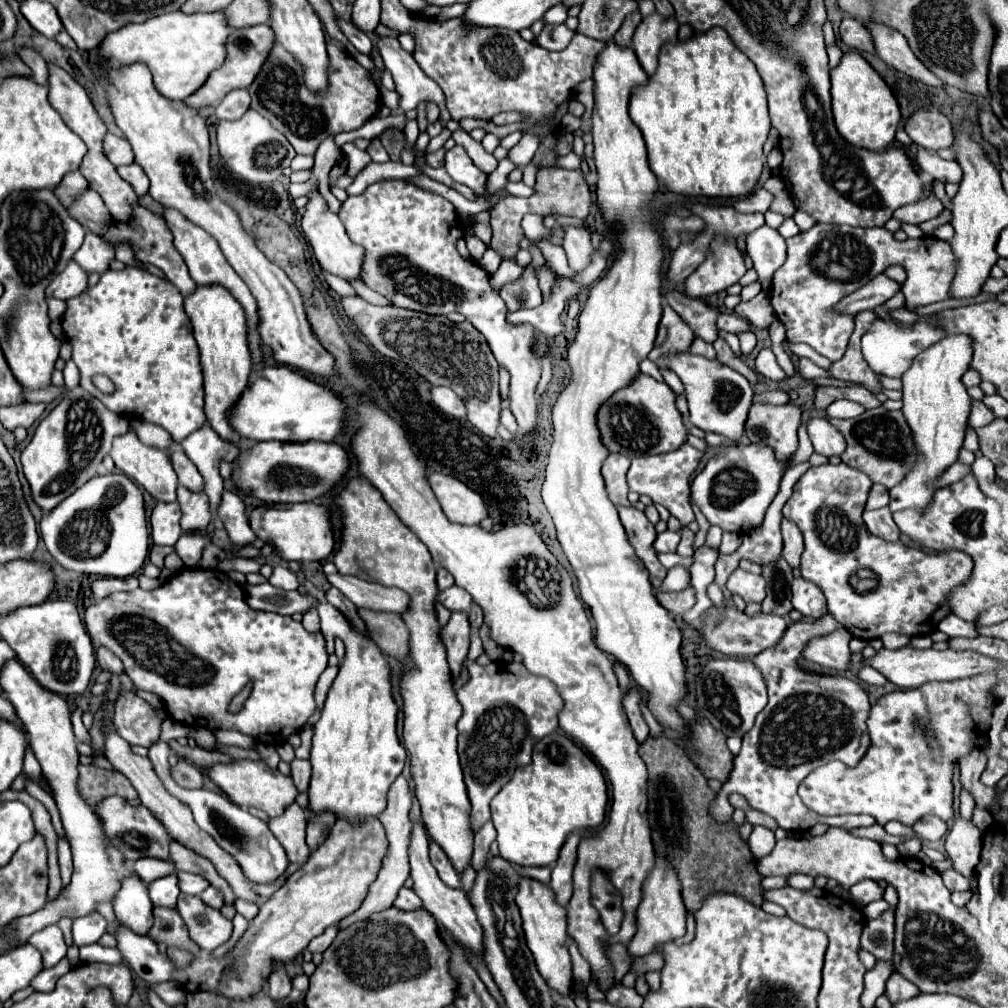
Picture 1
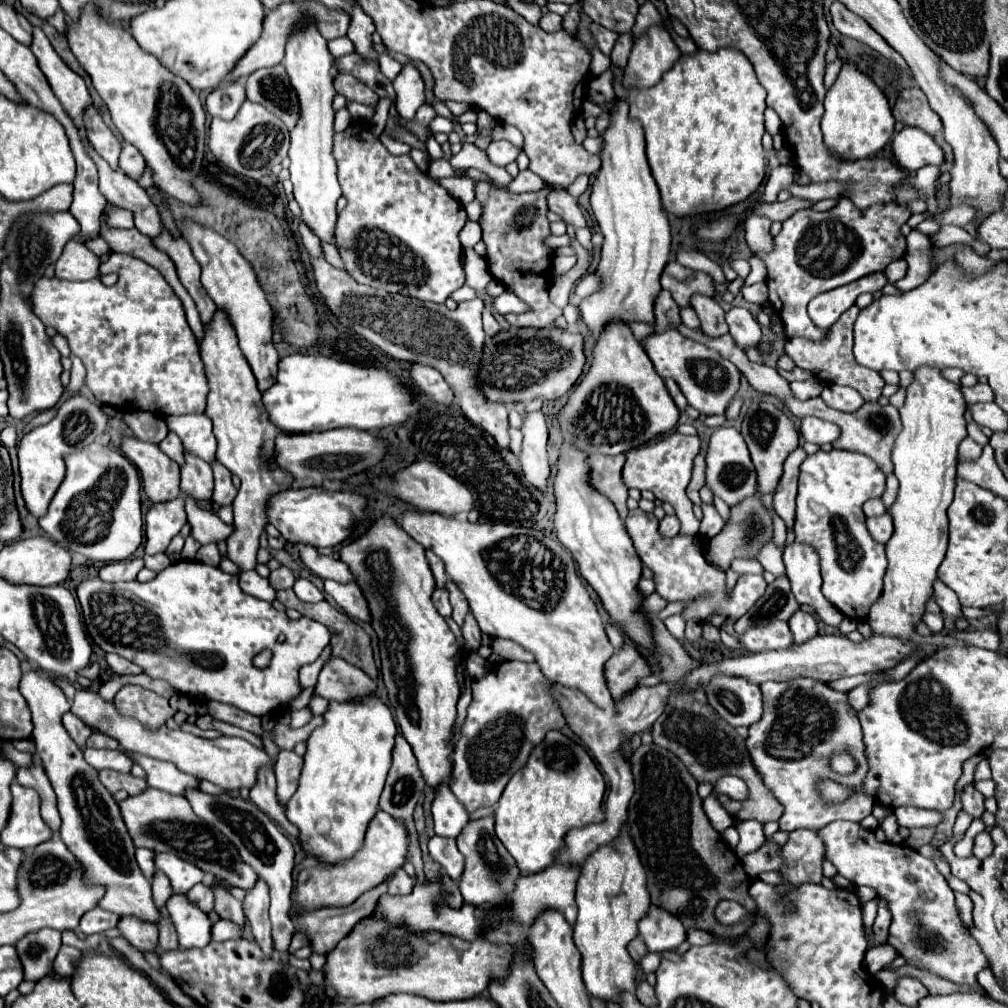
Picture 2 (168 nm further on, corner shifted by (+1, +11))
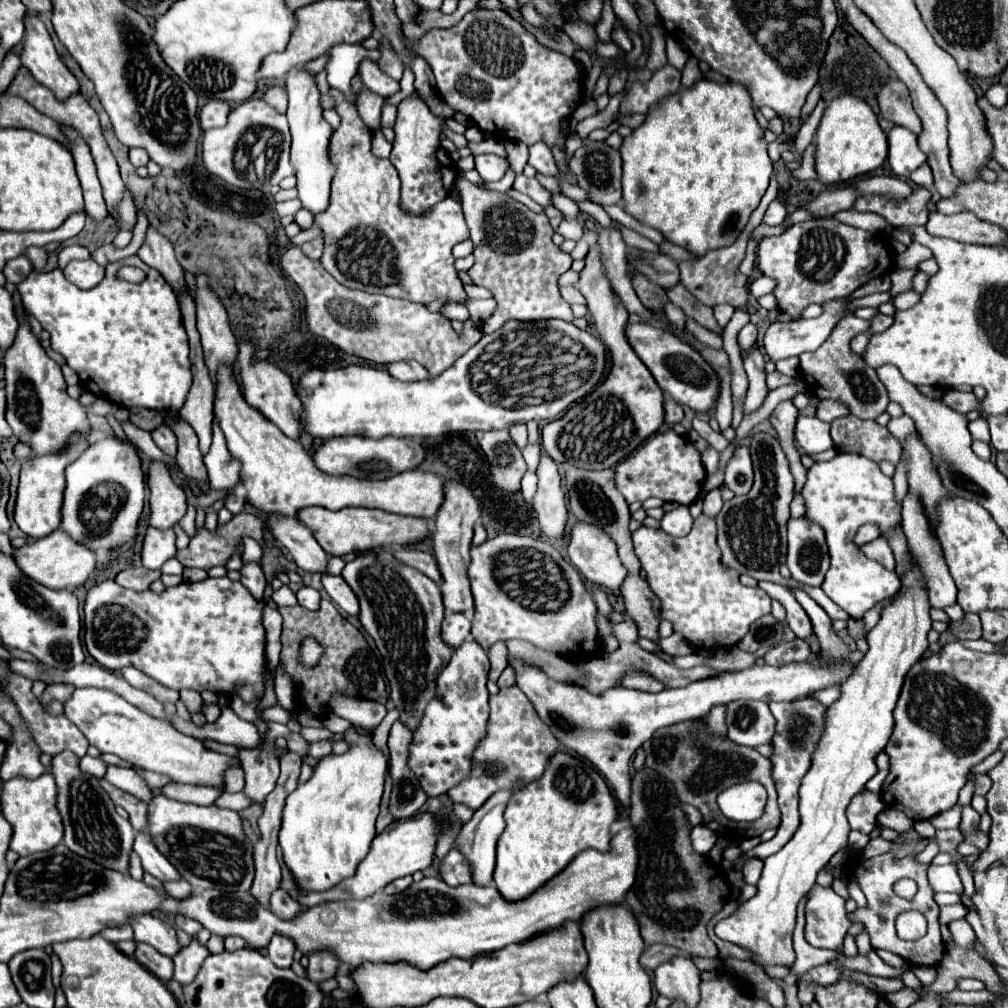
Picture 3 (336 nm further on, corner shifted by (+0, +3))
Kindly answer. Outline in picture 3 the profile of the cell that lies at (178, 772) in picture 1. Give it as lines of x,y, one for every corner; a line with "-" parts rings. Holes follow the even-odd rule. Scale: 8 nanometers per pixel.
223,793
215,805
219,807
227,807
227,809
233,809
233,811
241,811
241,809
247,809
251,807
255,801
249,799
245,793

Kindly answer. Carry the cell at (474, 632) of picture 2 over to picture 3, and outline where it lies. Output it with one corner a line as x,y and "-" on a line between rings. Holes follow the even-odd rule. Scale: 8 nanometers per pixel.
469,639
461,649
455,649
451,663
437,677
433,701
427,705
419,727
413,731
409,745
409,769
413,769
427,797
445,795
453,785
459,785
471,771
473,751
487,733
489,691
487,691
489,657
485,649

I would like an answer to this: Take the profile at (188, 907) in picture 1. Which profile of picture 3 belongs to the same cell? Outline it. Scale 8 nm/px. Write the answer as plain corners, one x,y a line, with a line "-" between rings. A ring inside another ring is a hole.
197,939
189,945
189,947
183,947
181,953
177,953
173,957
173,963
175,963
175,975
173,979
183,987
183,985
189,985
197,973
199,973
199,967
201,963
205,961
205,957
209,955
207,947
199,945

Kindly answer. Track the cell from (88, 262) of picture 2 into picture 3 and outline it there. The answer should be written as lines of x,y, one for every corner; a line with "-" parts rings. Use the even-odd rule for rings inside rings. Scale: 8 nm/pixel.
87,259
87,261
71,261
65,269
63,269
65,277
81,287
81,289
91,289
95,287
103,277
105,277
105,267
101,267
95,259

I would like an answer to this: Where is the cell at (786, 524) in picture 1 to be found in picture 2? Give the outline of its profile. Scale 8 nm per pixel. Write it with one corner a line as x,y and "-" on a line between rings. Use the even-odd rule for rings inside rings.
802,447
794,449
788,459
784,461
784,473
780,479
780,485
774,493
774,509
784,519
786,529
792,529
794,525
794,509
796,509
796,483
798,483
798,467
806,459
806,451

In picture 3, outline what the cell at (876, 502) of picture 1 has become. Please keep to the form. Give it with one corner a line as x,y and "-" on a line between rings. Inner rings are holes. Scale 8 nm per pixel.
863,525
863,527
857,531
857,535
853,537
853,541
855,541
855,545
861,547
861,545
865,545
865,543
877,539
877,537
879,537
877,525

